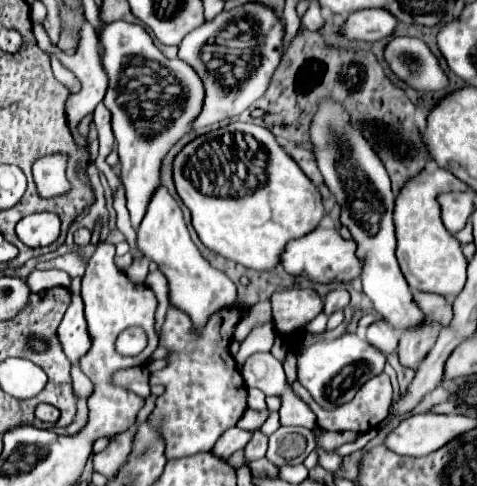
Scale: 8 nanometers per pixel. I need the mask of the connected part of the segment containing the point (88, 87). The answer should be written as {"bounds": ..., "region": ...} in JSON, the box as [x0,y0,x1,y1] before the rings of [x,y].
{"bounds":[58,22,108,150],"region":[[[86,22],[86,24],[84,24],[84,28],[82,28],[82,34],[80,34],[78,52],[76,52],[74,56],[60,54],[58,58],[60,58],[60,62],[62,62],[68,70],[72,70],[72,74],[74,74],[74,76],[80,80],[80,84],[82,84],[82,90],[80,90],[78,94],[72,94],[72,96],[70,96],[70,100],[66,102],[66,116],[68,116],[68,118],[66,118],[66,122],[68,122],[68,126],[70,126],[70,132],[72,132],[72,136],[74,136],[76,146],[78,146],[80,150],[84,150],[84,148],[88,146],[88,142],[86,142],[86,138],[80,134],[78,124],[80,124],[80,120],[82,120],[84,116],[88,116],[88,114],[92,114],[92,112],[94,112],[94,108],[102,102],[102,98],[104,98],[104,94],[106,94],[106,88],[108,88],[108,76],[106,76],[106,72],[104,72],[104,68],[102,68],[102,64],[100,64],[100,54],[98,54],[98,36],[96,36],[94,28]]]}

